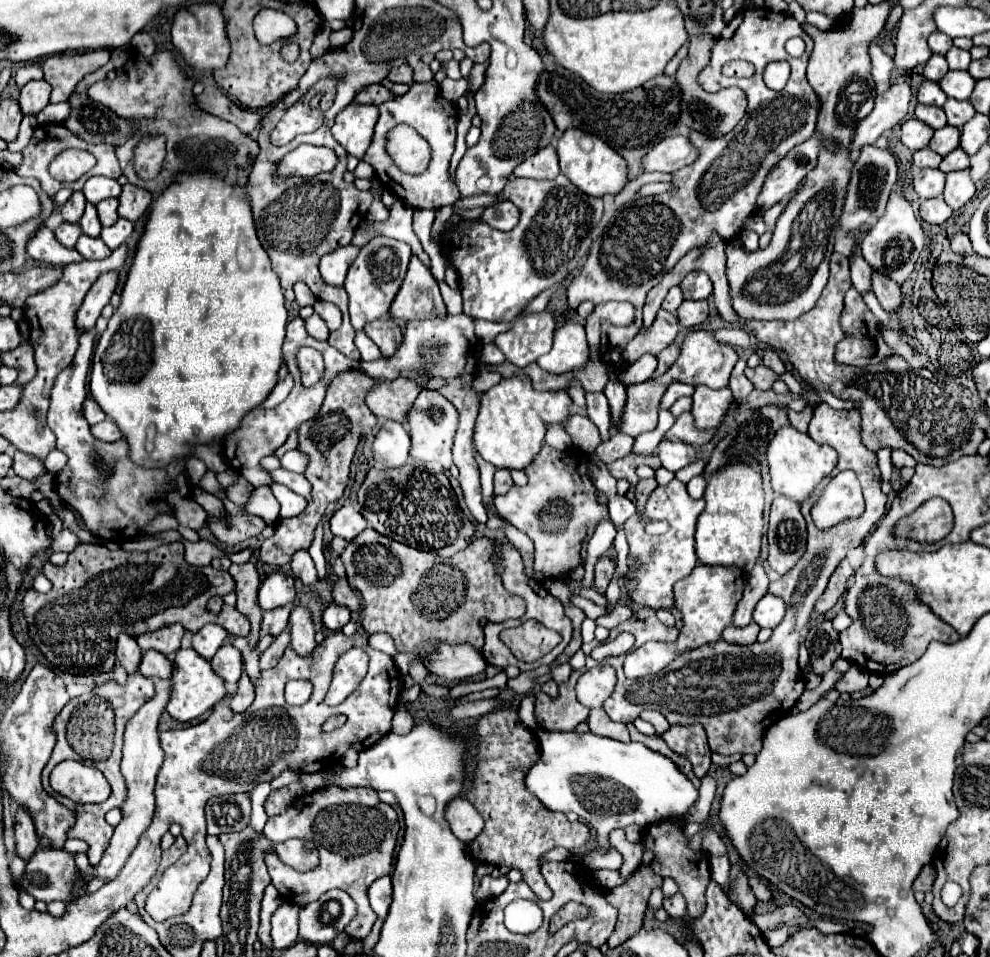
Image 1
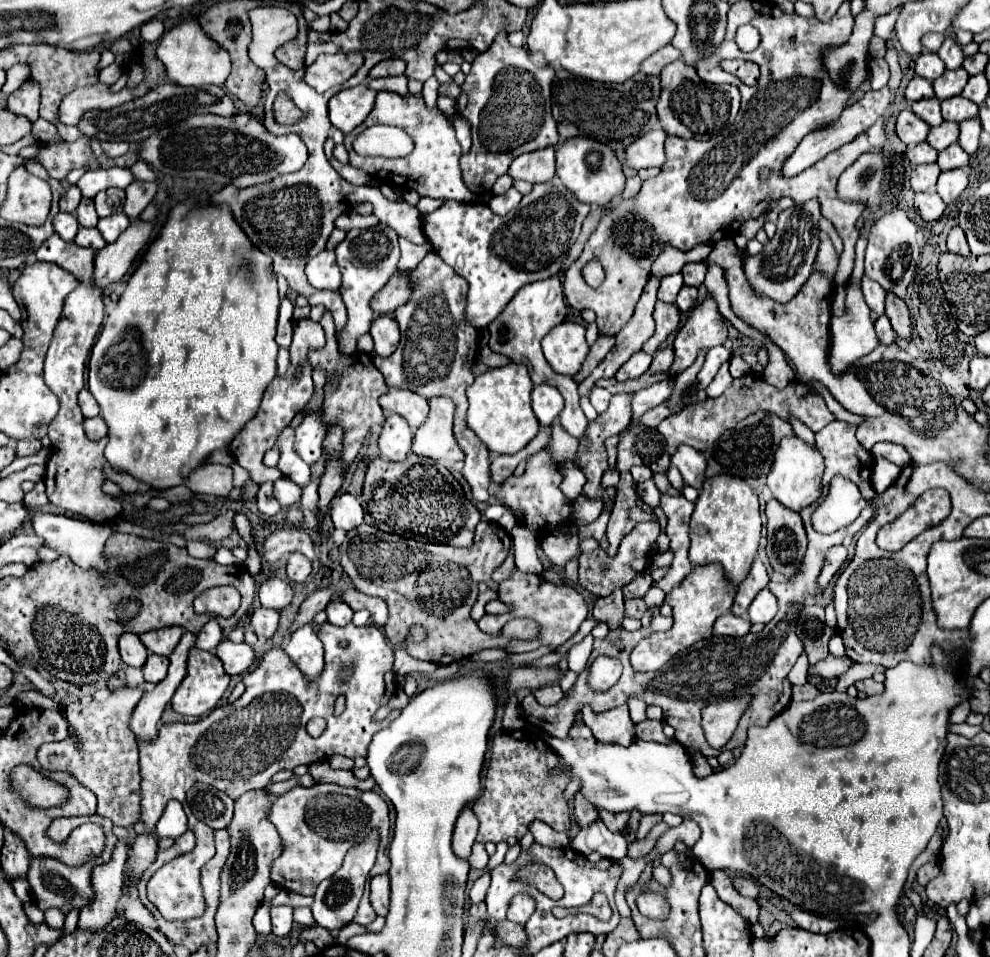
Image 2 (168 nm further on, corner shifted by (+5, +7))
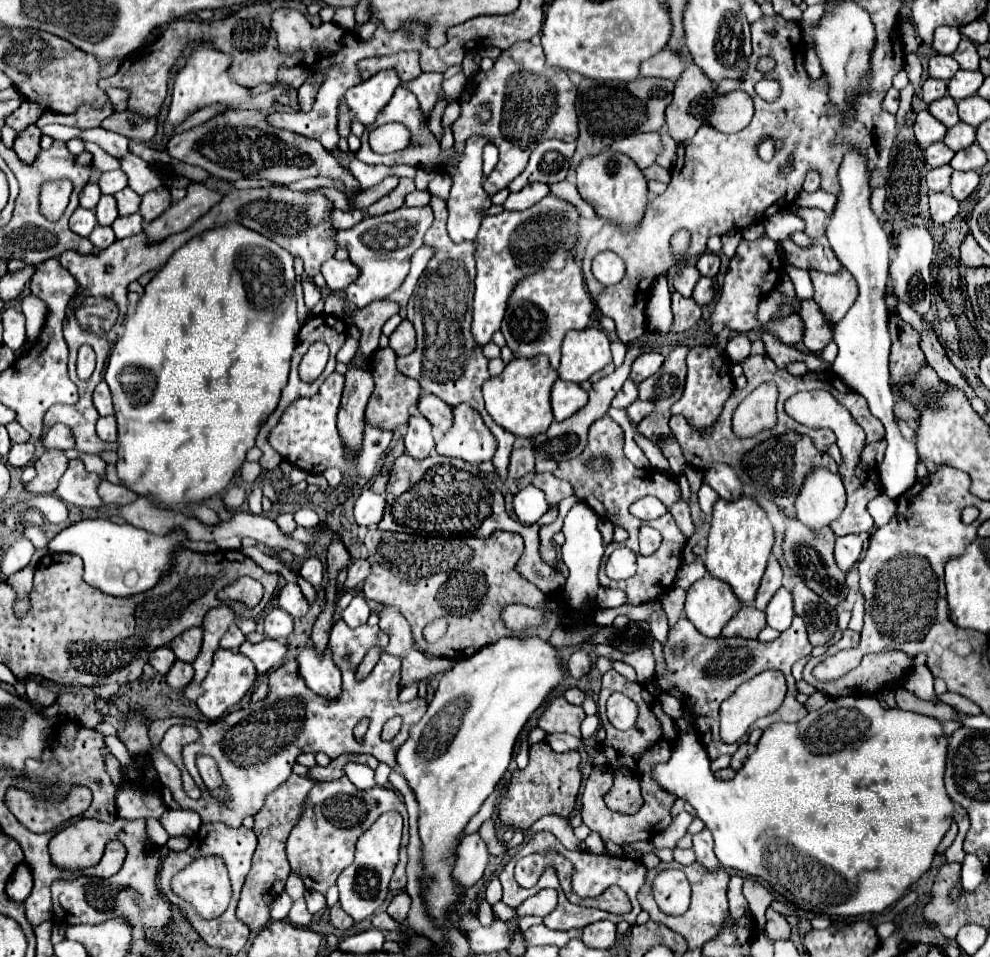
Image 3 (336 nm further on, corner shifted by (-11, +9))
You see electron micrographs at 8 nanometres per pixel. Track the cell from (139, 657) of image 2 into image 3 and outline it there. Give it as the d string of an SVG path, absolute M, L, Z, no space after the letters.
M158 647L158 649L152 651L152 655L150 655L150 665L152 665L158 673L162 673L162 675L168 673L168 669L172 667L174 661L176 661L176 655L174 655L174 651L168 649L168 647Z

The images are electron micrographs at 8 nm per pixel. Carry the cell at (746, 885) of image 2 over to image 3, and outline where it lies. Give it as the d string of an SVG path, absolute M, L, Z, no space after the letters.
M746 877L744 879L744 897L746 897L748 905L750 905L750 913L752 913L754 921L756 921L756 929L762 931L764 921L766 921L764 913L766 913L770 901L772 901L770 891L760 881L756 881L752 877Z

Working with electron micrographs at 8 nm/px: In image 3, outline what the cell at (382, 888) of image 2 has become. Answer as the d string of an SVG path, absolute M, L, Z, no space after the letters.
M400 891L400 893L390 901L390 905L388 905L388 915L390 915L394 921L402 923L402 921L408 917L408 911L410 911L410 897L408 897L406 891Z

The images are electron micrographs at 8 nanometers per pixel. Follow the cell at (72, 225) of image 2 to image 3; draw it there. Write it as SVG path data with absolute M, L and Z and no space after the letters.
M78 207L72 217L70 217L70 227L74 233L78 233L80 237L88 237L92 233L92 229L96 227L96 217L94 211Z

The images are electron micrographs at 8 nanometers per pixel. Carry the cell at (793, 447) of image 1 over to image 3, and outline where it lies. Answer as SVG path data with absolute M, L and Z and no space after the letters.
M824 467L808 473L796 499L798 519L812 531L830 527L846 507L846 491L838 475Z

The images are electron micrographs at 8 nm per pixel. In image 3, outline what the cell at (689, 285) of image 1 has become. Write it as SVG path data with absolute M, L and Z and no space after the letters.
M706 251L704 255L698 257L696 267L698 267L700 275L704 275L704 277L714 277L714 275L718 273L718 269L720 269L720 255Z

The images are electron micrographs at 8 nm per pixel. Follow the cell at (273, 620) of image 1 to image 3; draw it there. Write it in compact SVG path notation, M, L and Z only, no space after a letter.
M272 609L264 617L264 631L270 639L286 639L292 633L292 617L282 609Z

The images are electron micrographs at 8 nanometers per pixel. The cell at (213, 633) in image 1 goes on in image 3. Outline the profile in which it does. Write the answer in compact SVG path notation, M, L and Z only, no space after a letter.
M232 625L232 627L226 631L226 635L220 639L220 647L222 647L222 649L238 649L240 643L244 643L244 641L246 641L244 633L242 633L238 627Z

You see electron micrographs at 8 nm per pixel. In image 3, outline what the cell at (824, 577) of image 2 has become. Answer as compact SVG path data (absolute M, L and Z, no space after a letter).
M844 535L836 539L834 557L842 571L848 571L860 559L860 553L862 553L862 539L858 535Z

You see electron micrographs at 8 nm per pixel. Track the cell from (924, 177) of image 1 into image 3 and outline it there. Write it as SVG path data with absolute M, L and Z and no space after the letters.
M942 165L938 169L932 169L928 173L928 187L930 187L930 191L946 191L950 187L952 171L954 169L950 165Z

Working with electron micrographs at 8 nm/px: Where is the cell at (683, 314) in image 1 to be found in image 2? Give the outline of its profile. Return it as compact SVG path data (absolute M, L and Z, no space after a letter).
M682 287L680 293L678 293L678 299L676 299L676 307L682 313L688 313L696 307L696 299L698 299L698 289L696 287Z

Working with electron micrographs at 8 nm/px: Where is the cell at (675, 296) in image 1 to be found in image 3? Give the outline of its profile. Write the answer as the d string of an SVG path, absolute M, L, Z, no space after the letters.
M682 263L674 273L674 289L680 295L690 297L698 279L700 279L700 273L696 271L696 265L694 263Z

